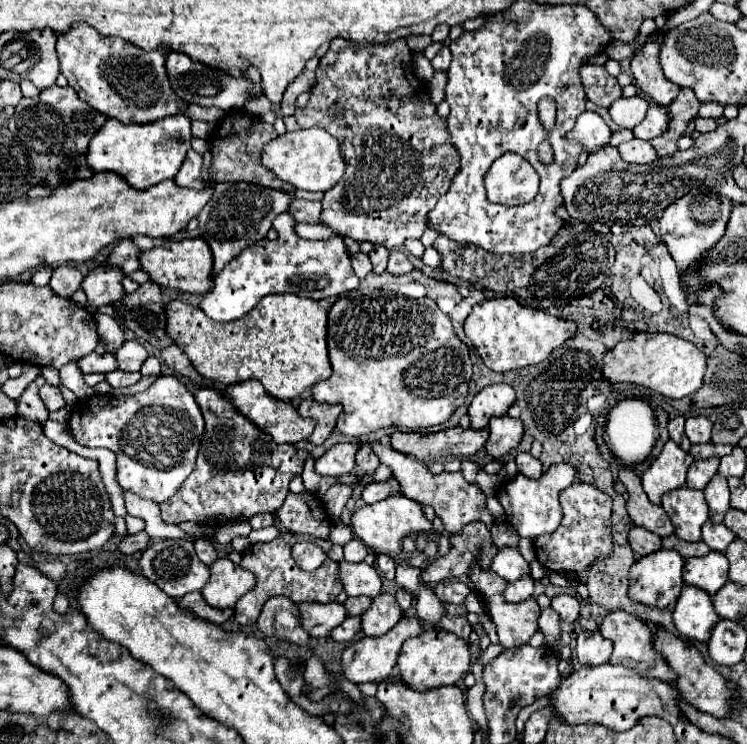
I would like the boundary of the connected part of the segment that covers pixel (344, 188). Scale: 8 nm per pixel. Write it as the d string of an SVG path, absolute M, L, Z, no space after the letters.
M334 39L316 69L316 83L310 89L308 105L296 109L294 117L302 129L322 127L334 135L340 141L340 151L346 159L342 179L324 193L322 225L328 225L342 237L352 237L354 241L386 245L390 251L402 247L406 239L422 237L428 229L428 213L450 189L460 159L458 149L450 139L446 119L436 113L426 85L414 75L412 51L408 49L406 39L376 45L370 43L366 47L358 47L358 43L346 39Z

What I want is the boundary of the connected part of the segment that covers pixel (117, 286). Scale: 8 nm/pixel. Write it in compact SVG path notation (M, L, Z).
M96 267L84 277L82 289L88 297L85 306L88 311L96 311L104 305L114 305L126 295L122 287L122 271L114 267Z

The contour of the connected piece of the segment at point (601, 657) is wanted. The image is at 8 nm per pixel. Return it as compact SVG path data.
M598 631L596 633L578 633L578 645L576 645L576 657L580 665L596 667L602 663L608 663L612 651L612 643L604 639Z

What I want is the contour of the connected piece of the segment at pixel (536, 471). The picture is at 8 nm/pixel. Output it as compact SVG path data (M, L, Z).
M518 453L514 461L522 475L526 475L530 479L538 479L542 475L542 463L540 463L540 459L532 457L532 453Z

